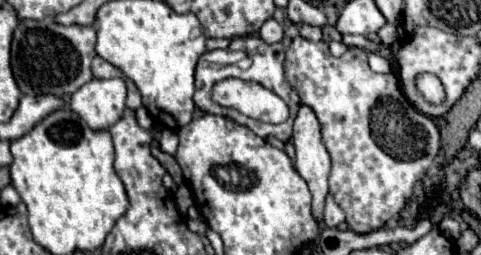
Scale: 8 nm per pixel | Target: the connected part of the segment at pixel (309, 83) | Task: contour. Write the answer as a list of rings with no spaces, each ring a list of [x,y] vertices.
[[[296,36],[286,50],[284,74],[290,86],[298,90],[300,102],[308,104],[322,126],[322,142],[332,158],[330,170],[330,194],[336,204],[344,210],[350,230],[366,234],[370,230],[382,228],[390,218],[398,220],[398,212],[412,194],[416,180],[424,178],[424,172],[434,162],[440,142],[438,128],[434,122],[418,112],[402,94],[396,74],[376,74],[370,70],[366,52],[362,48],[348,48],[340,58],[330,56],[328,44],[324,40],[310,42],[302,36]]]

